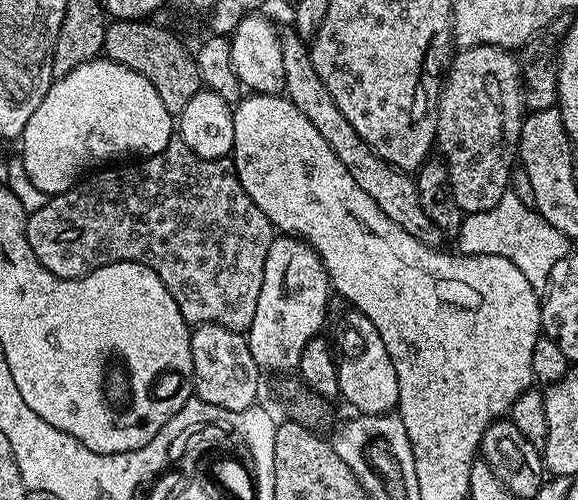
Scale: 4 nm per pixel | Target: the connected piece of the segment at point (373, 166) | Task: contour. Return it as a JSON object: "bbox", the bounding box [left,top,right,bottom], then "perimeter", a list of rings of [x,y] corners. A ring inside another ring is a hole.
{"bbox":[279,28,442,248],"perimeter":[[[292,28],[281,29],[279,36],[282,44],[282,72],[286,97],[294,103],[298,112],[302,112],[302,116],[306,116],[306,120],[310,120],[310,124],[314,124],[314,128],[318,128],[322,140],[326,140],[326,144],[334,148],[334,156],[338,156],[338,160],[346,164],[346,172],[354,176],[362,192],[366,192],[370,200],[374,200],[374,204],[378,204],[378,208],[382,208],[382,212],[386,212],[386,216],[394,220],[394,224],[398,224],[398,228],[410,232],[410,236],[414,236],[414,240],[422,240],[422,244],[433,248],[439,247],[442,241],[440,229],[436,227],[434,220],[430,220],[430,216],[426,216],[426,212],[422,212],[422,200],[418,200],[415,181],[405,171],[397,170],[389,162],[378,157],[366,144],[366,140],[362,140],[362,136],[354,132],[350,120],[346,120],[338,104],[334,104],[334,96],[326,92],[322,76],[314,72],[309,43]]]}

